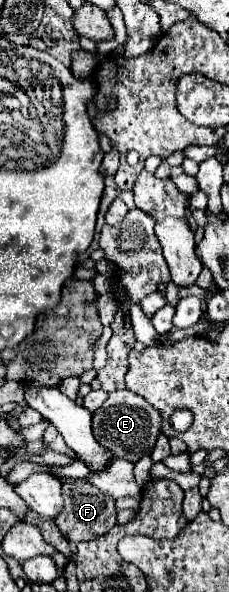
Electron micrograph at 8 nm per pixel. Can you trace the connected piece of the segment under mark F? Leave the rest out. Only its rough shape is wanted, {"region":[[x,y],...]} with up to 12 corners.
{"region":[[66,479],[56,525],[72,545],[116,525],[114,499]]}

